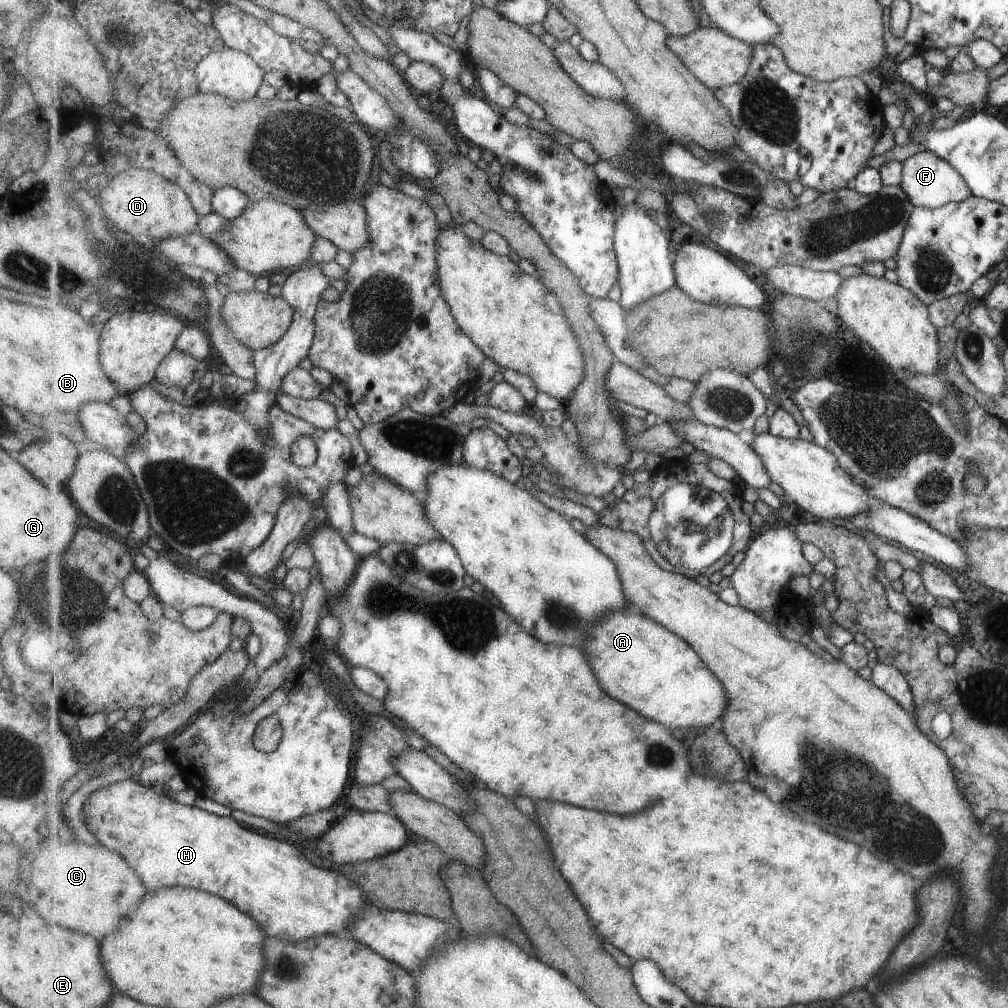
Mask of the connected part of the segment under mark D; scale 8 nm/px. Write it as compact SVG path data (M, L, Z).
M130 168L113 176L97 194L98 203L119 231L138 239L159 242L169 237L198 232L199 213L188 194L177 183L145 169Z

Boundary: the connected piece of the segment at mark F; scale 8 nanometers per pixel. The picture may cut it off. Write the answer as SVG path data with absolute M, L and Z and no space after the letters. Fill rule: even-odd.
M920 151L901 161L901 178L899 188L907 195L914 207L936 209L950 202L961 202L971 195L967 183L961 175L945 159L931 151Z

